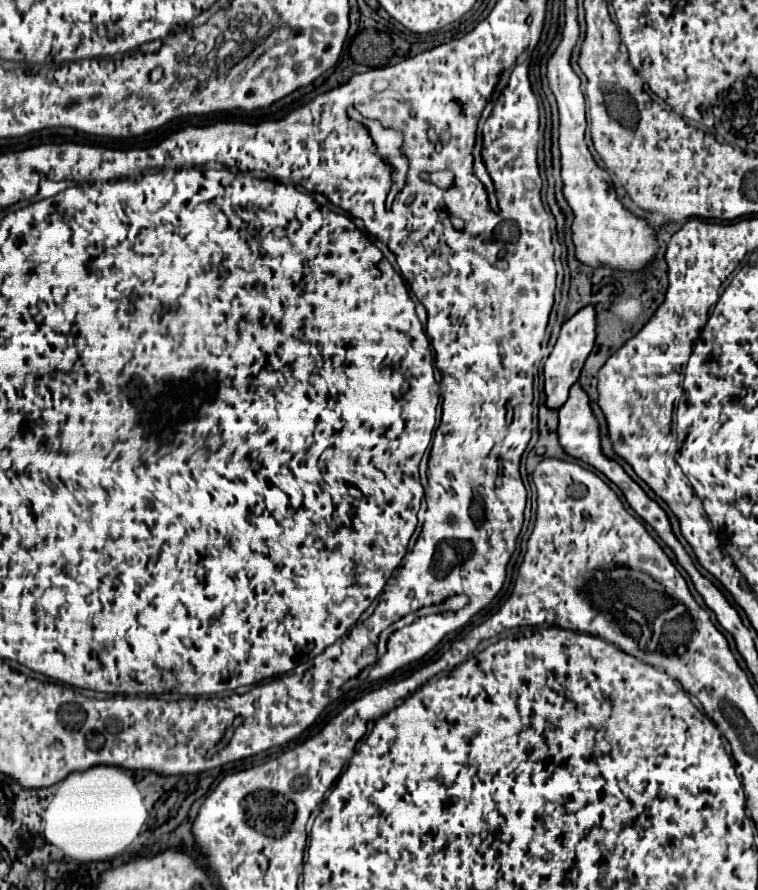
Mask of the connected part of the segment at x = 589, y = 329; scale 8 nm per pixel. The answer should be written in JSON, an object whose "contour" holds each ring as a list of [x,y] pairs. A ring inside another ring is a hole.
{"contour":[[[584,307],[580,309],[574,317],[570,317],[558,335],[558,341],[550,353],[550,359],[546,359],[544,365],[544,393],[546,393],[546,407],[548,409],[560,409],[566,399],[568,399],[568,391],[570,387],[578,381],[582,365],[586,361],[586,357],[590,355],[592,347],[594,347],[594,339],[596,339],[596,313],[594,307]]]}

